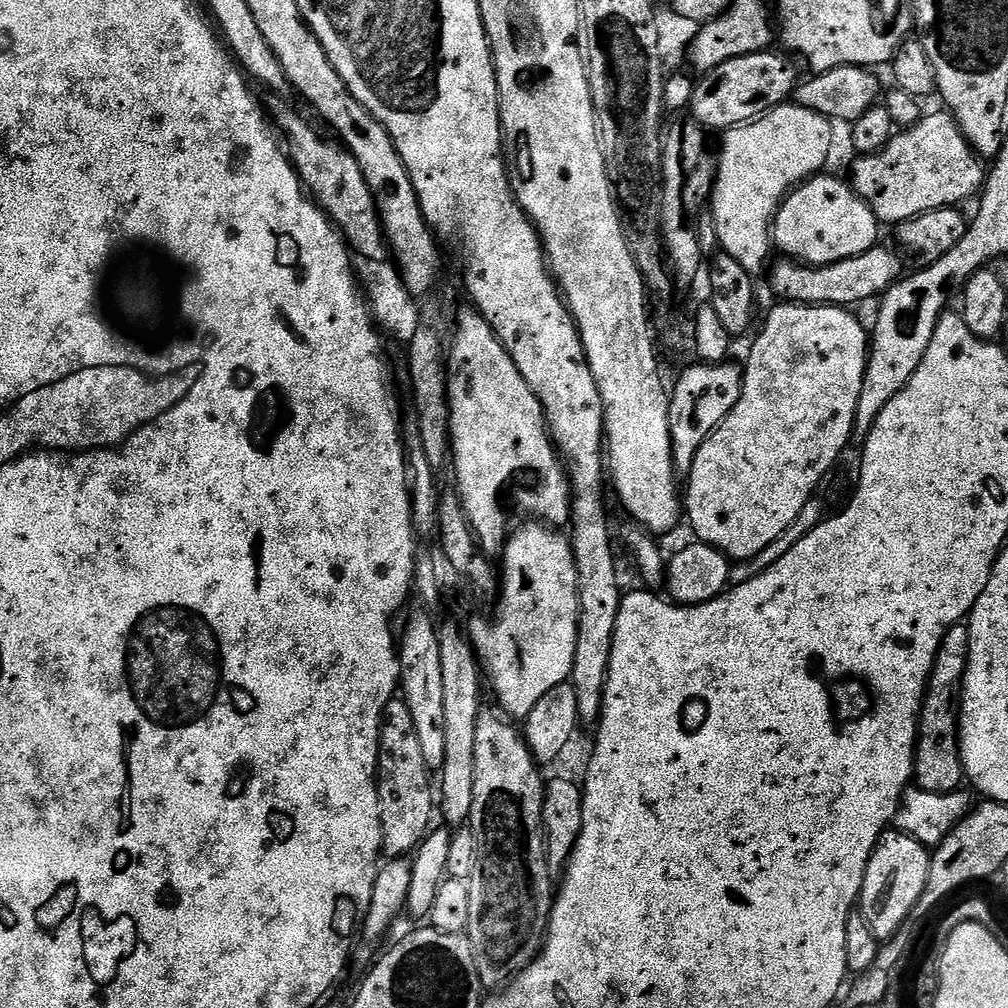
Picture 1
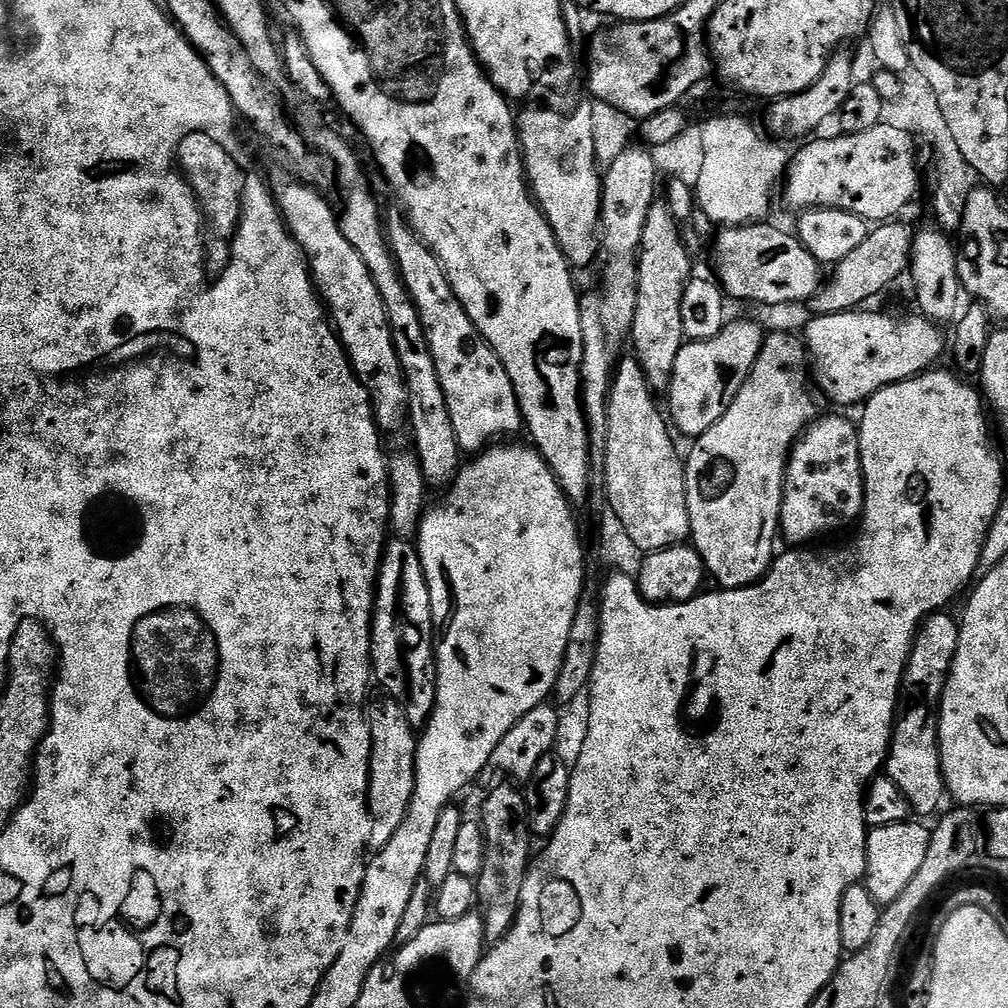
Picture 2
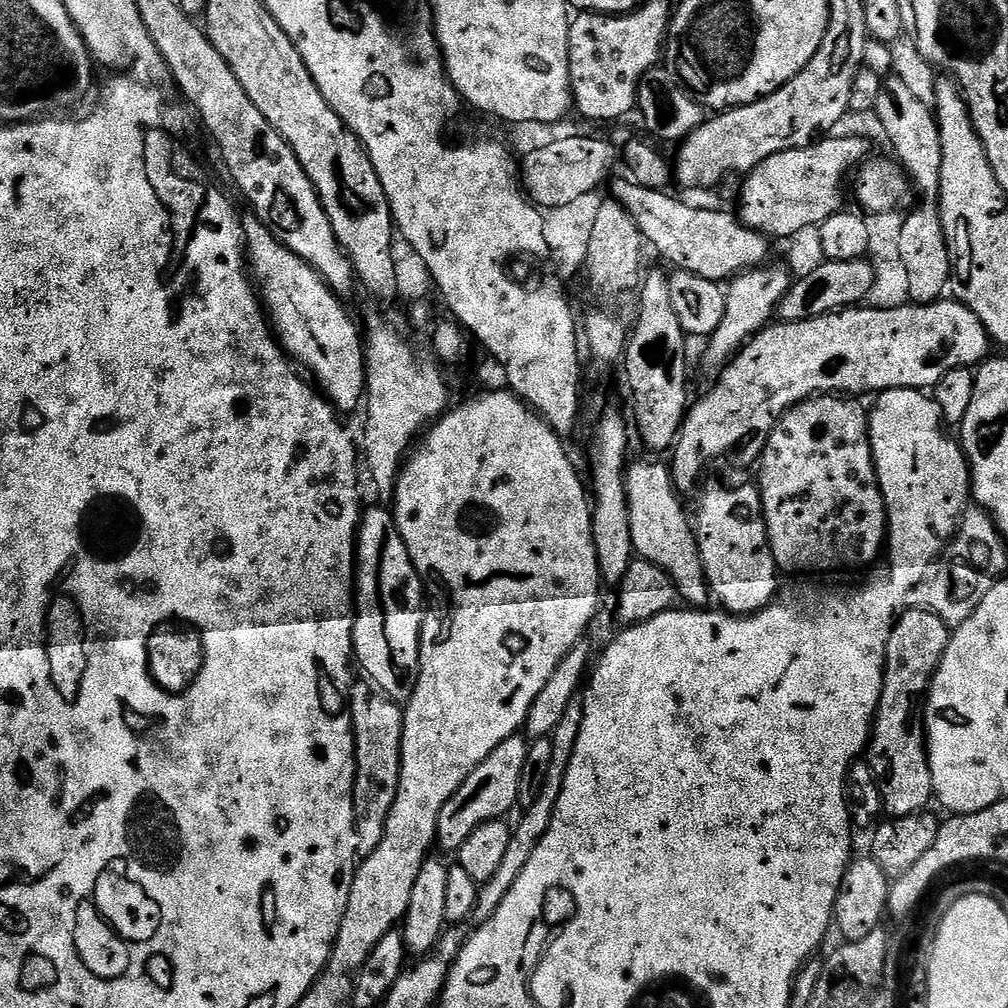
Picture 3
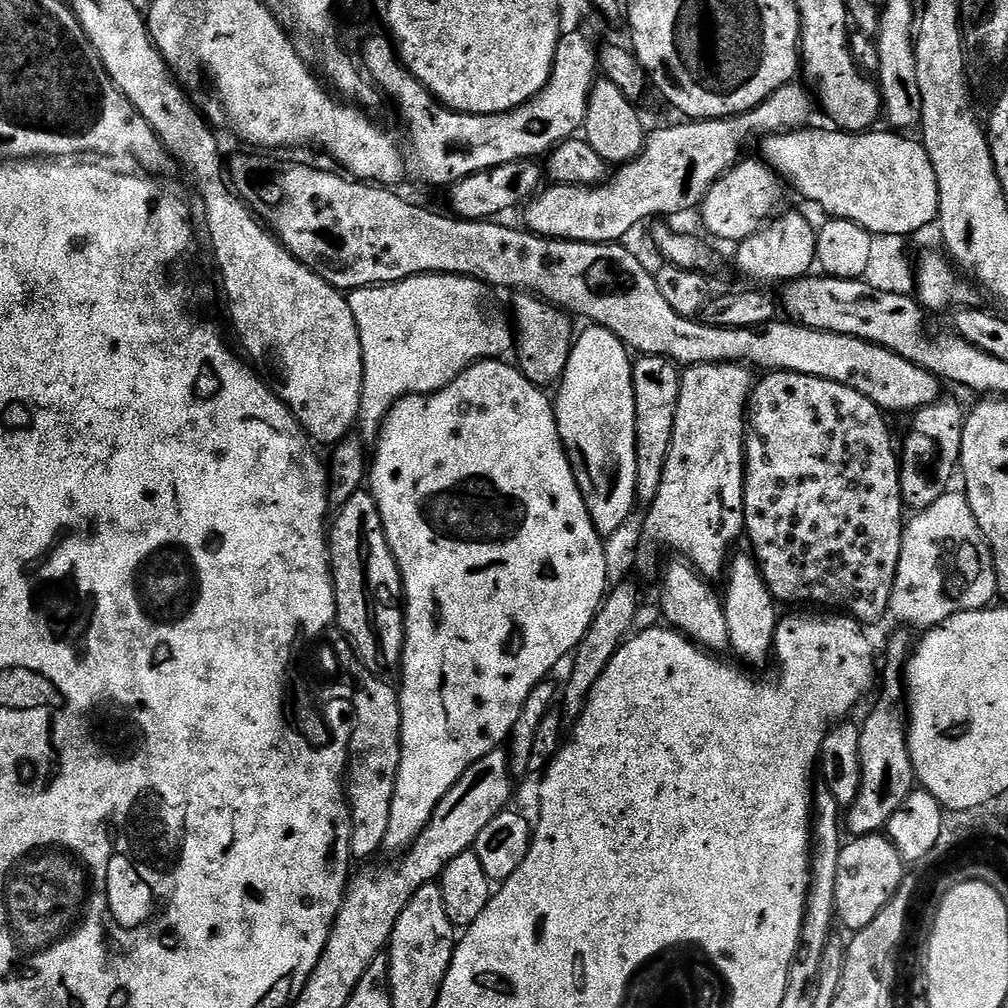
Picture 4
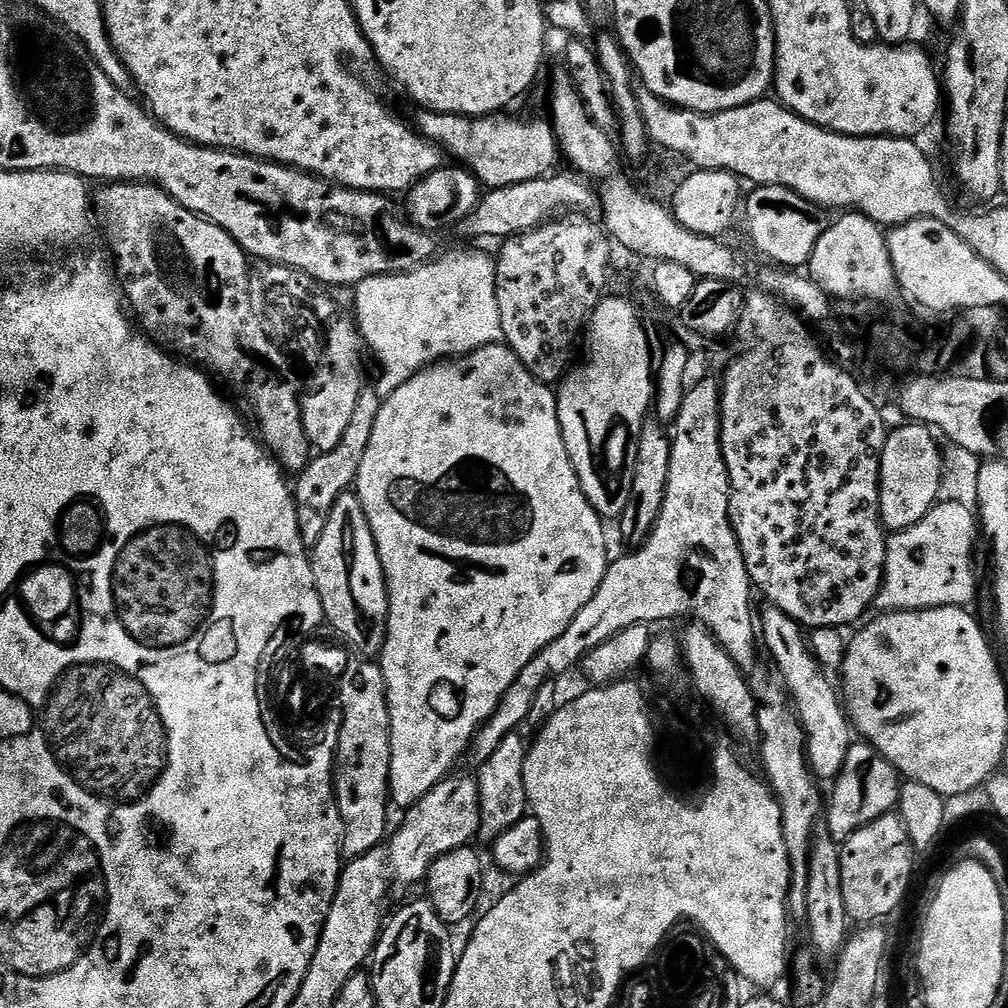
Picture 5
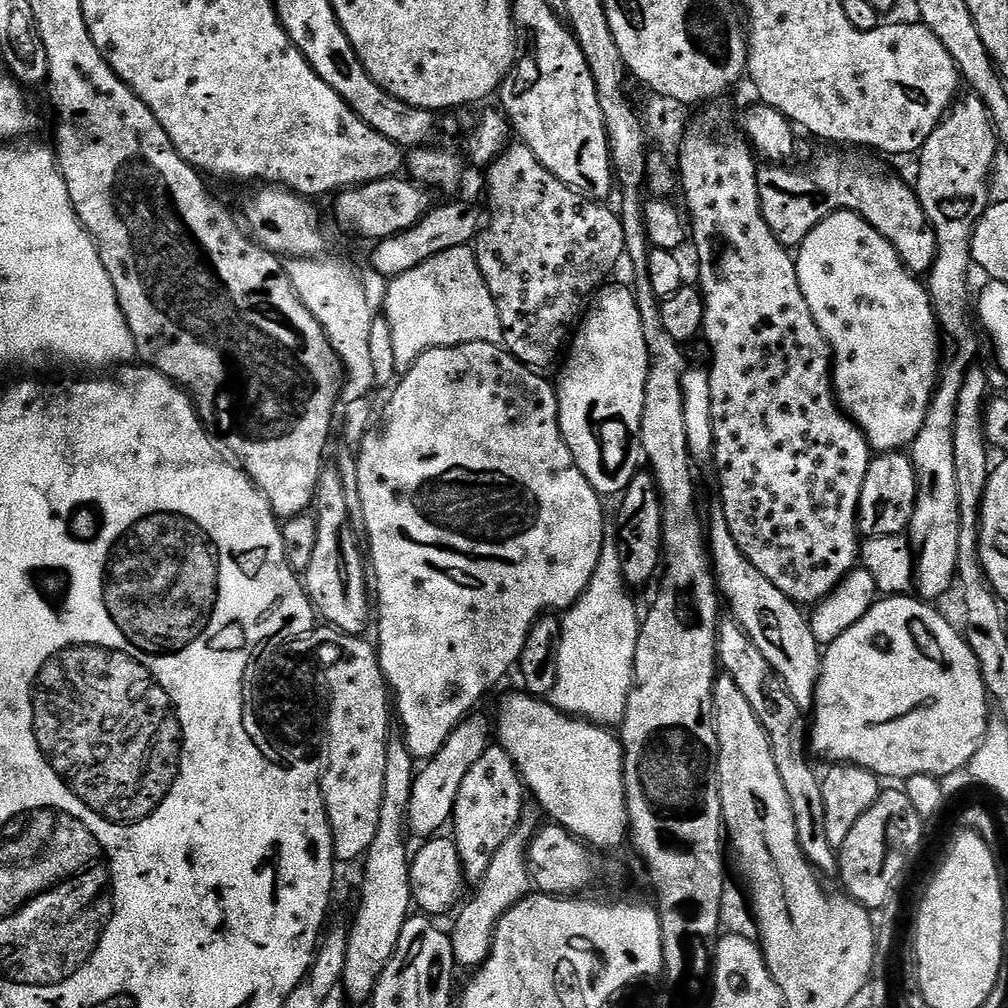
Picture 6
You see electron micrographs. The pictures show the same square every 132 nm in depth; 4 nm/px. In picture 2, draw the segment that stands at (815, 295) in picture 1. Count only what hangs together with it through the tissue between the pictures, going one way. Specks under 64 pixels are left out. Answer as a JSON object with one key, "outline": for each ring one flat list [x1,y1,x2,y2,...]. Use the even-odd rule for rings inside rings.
{"outline":[[772,222,728,226,721,232,714,240,715,275,720,287,731,299,733,296,736,300,753,300,764,306,808,302,825,283,825,269,814,258,814,254,804,248,799,235,792,233,791,236,790,233,775,228]]}

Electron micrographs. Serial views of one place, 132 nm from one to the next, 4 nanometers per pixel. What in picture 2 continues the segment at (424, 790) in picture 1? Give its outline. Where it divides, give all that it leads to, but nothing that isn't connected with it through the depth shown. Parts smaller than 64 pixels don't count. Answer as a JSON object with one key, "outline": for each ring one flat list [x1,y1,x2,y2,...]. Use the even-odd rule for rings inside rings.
{"outline":[[373,699,367,706,368,729,372,739,372,757,368,767,368,809,372,815,372,833,368,846,373,853,380,852,386,842,394,838,394,830,402,826,402,818,406,818,406,810,414,794,416,777,417,729,406,722,406,710,398,706,396,700,383,699]]}

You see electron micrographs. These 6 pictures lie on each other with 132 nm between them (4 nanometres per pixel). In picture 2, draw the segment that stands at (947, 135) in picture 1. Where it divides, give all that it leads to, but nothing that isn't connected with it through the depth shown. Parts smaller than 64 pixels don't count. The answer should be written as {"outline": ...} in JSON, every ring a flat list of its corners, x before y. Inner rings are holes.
{"outline":[[883,122,874,130,862,130,862,134,835,135,829,140,809,139,805,148,791,157,782,184,785,202,796,214,814,208,837,208,866,222,895,221,899,217,896,215,920,192,917,137]]}

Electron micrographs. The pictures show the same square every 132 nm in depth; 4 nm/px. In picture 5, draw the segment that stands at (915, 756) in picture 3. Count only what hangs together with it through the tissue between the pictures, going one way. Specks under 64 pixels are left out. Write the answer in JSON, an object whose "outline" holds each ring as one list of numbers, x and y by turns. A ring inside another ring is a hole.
{"outline":[[867,742,853,743,826,804,826,823,833,838,846,841,862,826,889,815,899,805,901,783,900,771,881,752]]}

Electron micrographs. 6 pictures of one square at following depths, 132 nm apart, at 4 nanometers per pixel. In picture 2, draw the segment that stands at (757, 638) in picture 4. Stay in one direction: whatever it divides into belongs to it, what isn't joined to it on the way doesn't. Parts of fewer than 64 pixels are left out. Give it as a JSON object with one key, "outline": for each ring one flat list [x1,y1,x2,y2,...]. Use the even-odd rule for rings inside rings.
{"outline":[[773,331,765,339,764,348,758,354,758,358,752,367,752,375,742,386,742,390,738,390,738,398,734,398,730,410,726,410,726,414,722,414,722,418,718,418,718,422,714,422,714,426,710,426,710,430,706,430,706,434,695,437,694,444,697,444,697,448,689,456,686,456,684,481,686,482,686,506,690,510,690,530,692,531,690,540,696,553,702,558,707,575,711,579,713,576,720,583,717,585,721,589,745,588,751,584,757,584,757,582,764,579,768,569,772,566,774,557,777,555,776,536,778,540,780,511,784,501,784,475,788,473,788,457,791,456,792,447,800,439,804,429,813,423,818,416,816,400,808,393,808,380,810,384,810,357,803,339,799,335,790,332]]}

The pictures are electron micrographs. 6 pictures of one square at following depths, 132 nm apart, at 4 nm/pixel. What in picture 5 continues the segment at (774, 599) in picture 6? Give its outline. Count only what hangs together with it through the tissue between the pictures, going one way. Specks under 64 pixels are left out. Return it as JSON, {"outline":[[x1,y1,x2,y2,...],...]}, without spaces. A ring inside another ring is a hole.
{"outline":[[771,606,765,609,758,616,758,632,784,678,783,685,794,703,800,723,804,725,804,732,808,736,808,764,817,781,835,782,846,762,846,754,854,743,852,721,842,703,841,693,837,685,835,688,823,676,825,673,822,665,813,654,809,637,801,624,794,622,794,618,790,618,782,610]]}

